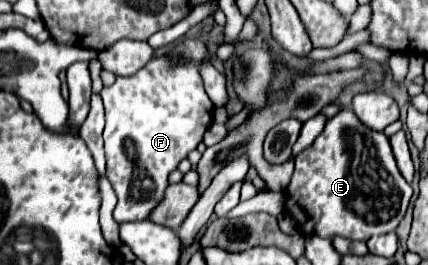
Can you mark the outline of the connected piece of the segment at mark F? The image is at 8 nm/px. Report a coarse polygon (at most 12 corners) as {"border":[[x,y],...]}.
{"border":[[163,55],[100,96],[117,223],[147,219],[213,123]]}

